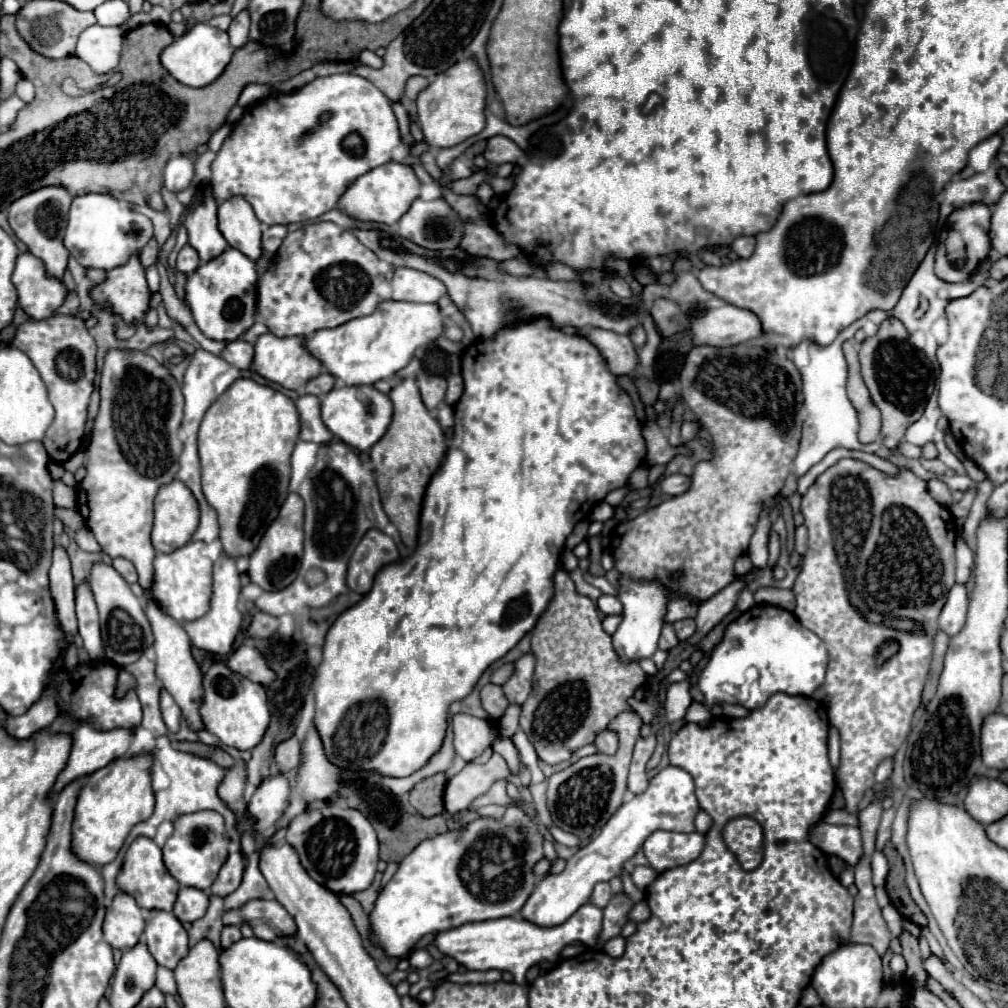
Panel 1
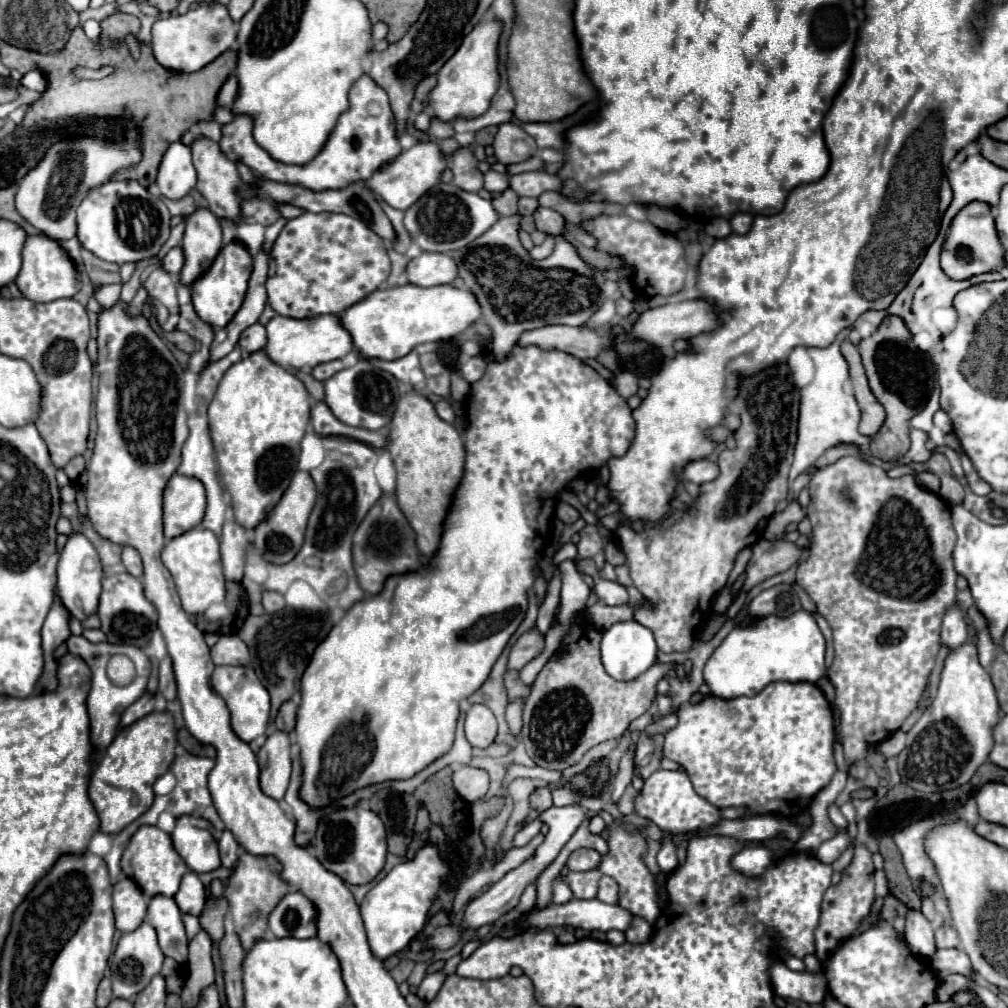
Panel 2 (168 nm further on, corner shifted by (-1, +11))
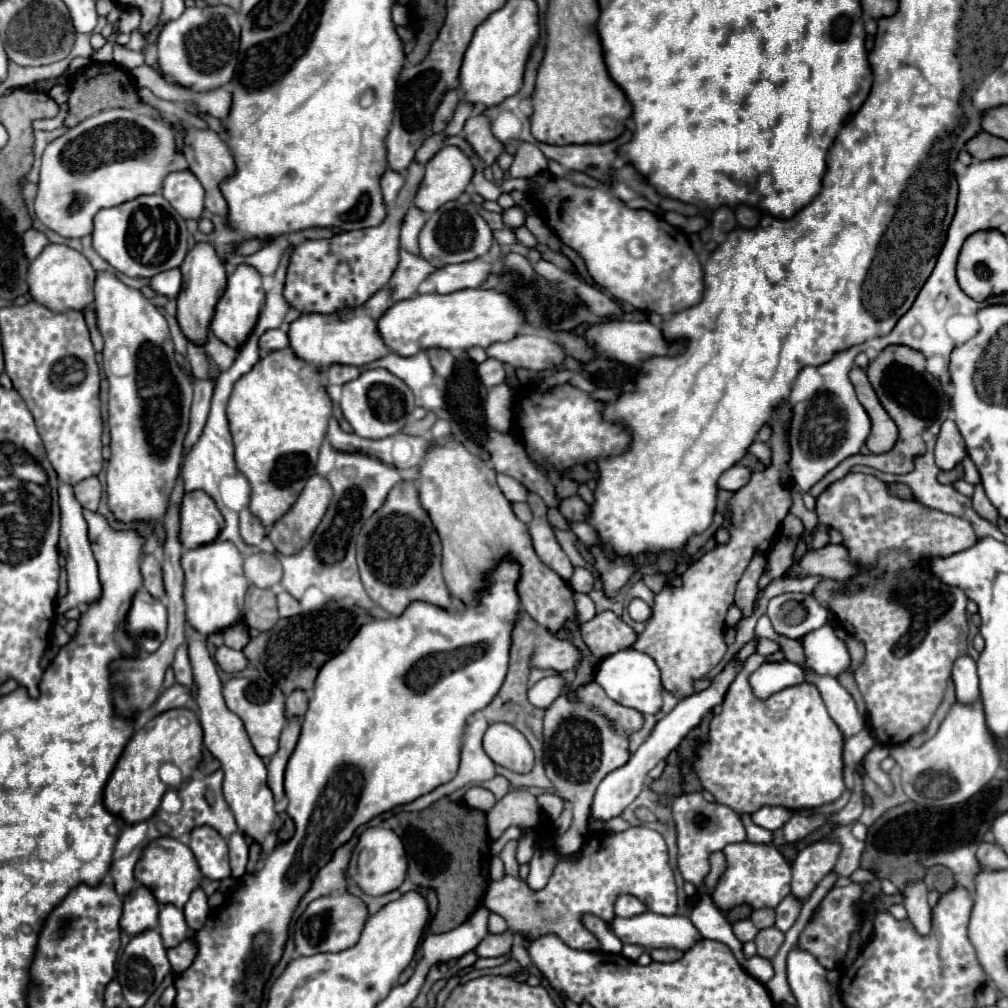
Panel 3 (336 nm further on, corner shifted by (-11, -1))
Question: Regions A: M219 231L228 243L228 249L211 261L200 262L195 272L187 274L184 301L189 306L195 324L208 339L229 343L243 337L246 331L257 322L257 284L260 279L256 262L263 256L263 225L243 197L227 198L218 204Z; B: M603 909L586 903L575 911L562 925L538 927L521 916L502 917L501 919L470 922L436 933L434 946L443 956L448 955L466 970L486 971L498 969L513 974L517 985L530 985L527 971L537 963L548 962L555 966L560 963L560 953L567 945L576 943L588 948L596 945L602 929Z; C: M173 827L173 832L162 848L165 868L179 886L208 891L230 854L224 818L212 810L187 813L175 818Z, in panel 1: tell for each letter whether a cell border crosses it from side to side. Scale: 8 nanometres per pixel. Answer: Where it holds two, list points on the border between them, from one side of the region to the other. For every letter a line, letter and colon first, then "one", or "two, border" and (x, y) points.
A: two, border (228, 247), (236, 248), (255, 262)
B: one
C: one

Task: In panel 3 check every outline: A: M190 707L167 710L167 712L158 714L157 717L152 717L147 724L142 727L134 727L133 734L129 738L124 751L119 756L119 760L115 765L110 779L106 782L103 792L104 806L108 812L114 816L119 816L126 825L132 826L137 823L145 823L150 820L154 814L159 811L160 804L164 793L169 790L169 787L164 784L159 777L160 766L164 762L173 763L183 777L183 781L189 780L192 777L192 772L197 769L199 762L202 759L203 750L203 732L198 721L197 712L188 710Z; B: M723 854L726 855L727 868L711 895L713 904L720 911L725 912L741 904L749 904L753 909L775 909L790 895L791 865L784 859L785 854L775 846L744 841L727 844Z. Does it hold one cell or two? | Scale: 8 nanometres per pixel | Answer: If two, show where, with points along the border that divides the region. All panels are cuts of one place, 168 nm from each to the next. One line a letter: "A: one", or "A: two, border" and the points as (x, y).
A: one
B: one

